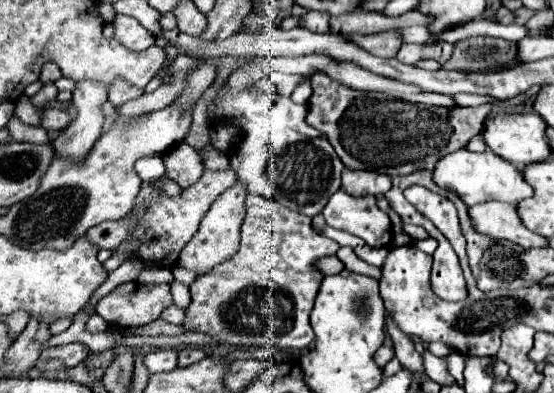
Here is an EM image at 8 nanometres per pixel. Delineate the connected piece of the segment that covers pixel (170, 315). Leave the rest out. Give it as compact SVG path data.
M172 304L161 313L160 318L171 324L180 325L185 319L185 312Z

